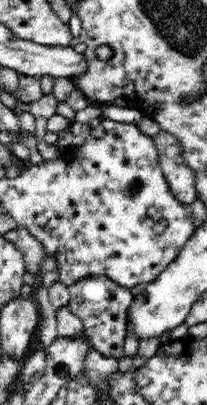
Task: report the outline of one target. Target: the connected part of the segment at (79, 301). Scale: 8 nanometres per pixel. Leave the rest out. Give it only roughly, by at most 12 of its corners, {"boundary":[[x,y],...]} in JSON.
{"boundary":[[106,276],[68,286],[93,349],[124,356],[130,288]]}

